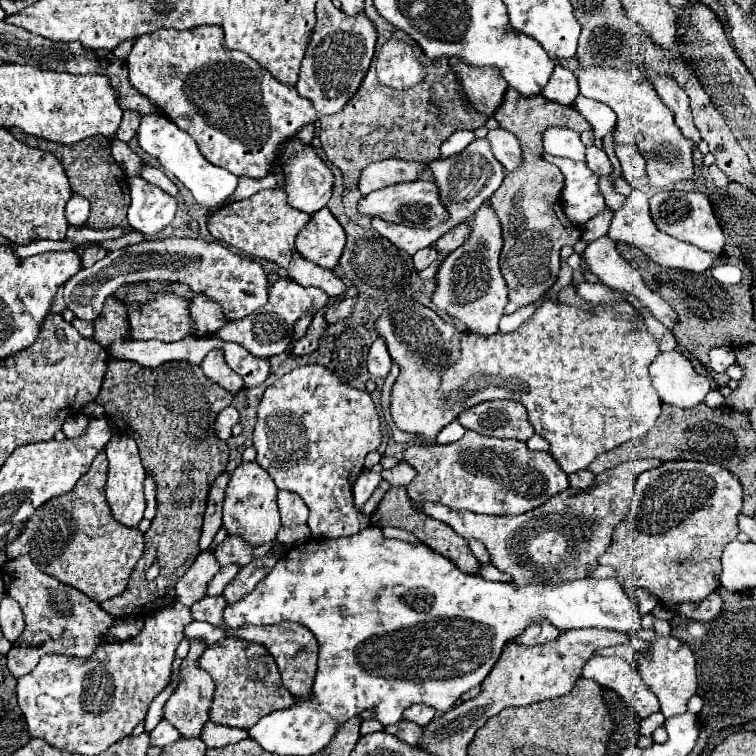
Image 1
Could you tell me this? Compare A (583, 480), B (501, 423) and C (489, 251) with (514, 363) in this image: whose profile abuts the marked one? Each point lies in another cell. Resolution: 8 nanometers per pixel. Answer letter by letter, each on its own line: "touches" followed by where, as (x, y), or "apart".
A: touches (578, 470)
B: touches (499, 399)
C: touches (482, 333)

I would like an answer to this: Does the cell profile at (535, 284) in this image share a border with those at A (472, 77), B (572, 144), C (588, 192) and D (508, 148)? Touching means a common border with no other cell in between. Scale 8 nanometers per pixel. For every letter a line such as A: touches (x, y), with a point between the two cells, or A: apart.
A: touches (500, 102)
B: touches (555, 126)
C: touches (561, 191)
D: touches (520, 147)

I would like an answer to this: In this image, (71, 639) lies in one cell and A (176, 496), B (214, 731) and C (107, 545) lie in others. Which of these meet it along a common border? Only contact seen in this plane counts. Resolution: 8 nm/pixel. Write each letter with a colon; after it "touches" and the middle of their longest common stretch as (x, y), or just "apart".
A: touches (107, 612)
B: apart
C: touches (56, 578)

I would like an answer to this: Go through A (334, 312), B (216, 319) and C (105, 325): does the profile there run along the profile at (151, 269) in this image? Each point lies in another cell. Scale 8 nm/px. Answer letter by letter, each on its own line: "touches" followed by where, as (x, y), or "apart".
A: touches (255, 309)
B: touches (202, 293)
C: touches (103, 307)

